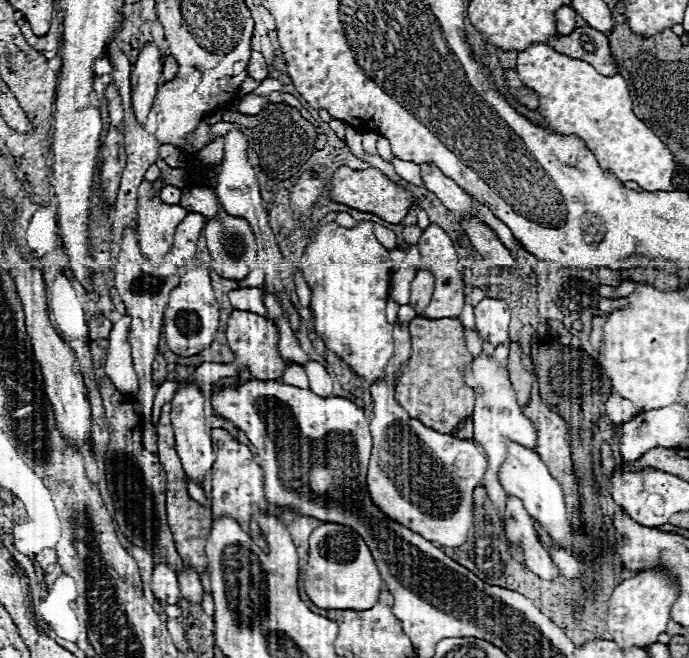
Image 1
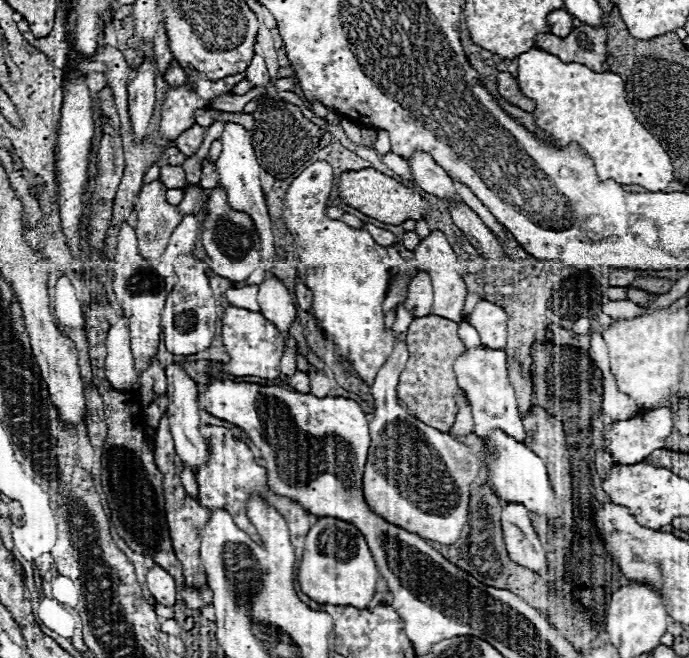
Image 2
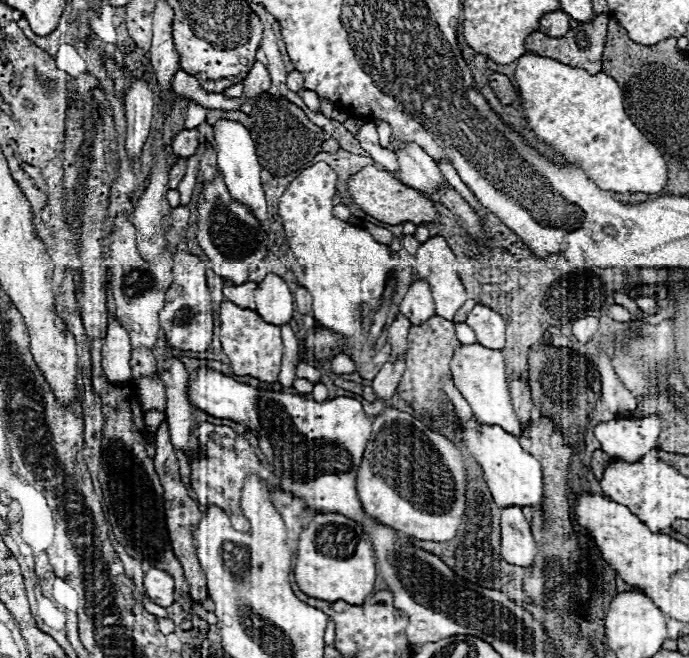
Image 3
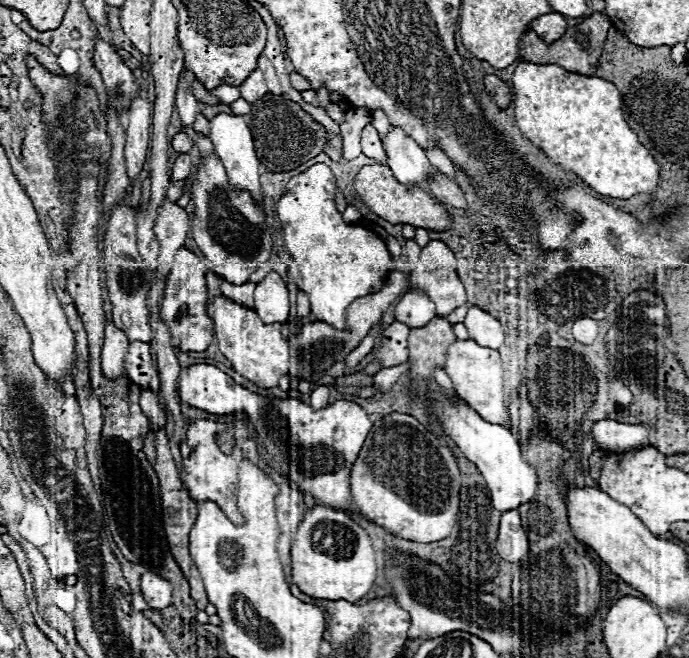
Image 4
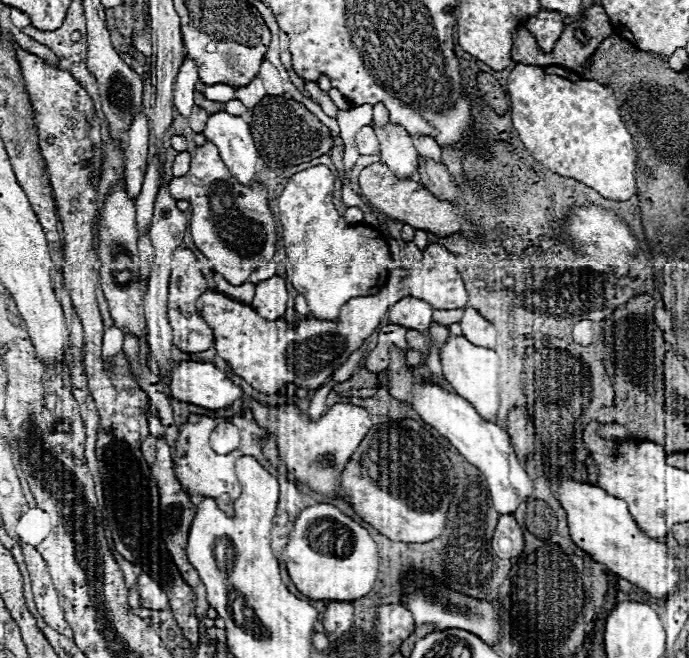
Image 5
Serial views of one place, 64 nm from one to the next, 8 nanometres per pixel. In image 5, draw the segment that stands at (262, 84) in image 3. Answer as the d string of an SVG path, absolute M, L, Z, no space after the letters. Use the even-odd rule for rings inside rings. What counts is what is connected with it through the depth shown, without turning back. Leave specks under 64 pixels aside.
M256 76L250 84L242 86L236 90L236 98L246 106L246 108L254 108L262 98L266 96L266 90L262 86L262 80L260 76Z

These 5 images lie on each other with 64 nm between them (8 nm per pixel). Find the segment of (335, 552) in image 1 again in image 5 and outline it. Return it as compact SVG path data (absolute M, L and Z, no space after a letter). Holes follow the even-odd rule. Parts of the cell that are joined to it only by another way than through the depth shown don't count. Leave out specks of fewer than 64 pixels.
M314 504L302 510L282 556L296 588L312 600L358 600L372 590L378 574L378 550L374 540L360 524L332 504Z

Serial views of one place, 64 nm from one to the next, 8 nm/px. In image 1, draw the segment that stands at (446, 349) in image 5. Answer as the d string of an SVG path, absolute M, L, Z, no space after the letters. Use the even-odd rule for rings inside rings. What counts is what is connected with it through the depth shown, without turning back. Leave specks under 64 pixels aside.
M500 345L496 348L496 354L492 358L488 358L484 354L474 358L470 364L470 370L466 372L466 384L470 388L474 388L474 392L476 392L476 406L474 406L474 416L472 416L474 440L486 450L486 456L488 456L488 470L484 474L484 488L488 490L488 498L492 500L494 508L498 510L502 528L504 528L504 508L506 508L508 494L504 492L504 488L498 480L498 472L508 456L508 440L512 440L524 448L532 448L532 450L536 446L536 426L532 420L528 420L522 414L522 406L518 406L514 388L512 388L510 380L506 378L506 370L504 370L506 356L508 356L508 346Z

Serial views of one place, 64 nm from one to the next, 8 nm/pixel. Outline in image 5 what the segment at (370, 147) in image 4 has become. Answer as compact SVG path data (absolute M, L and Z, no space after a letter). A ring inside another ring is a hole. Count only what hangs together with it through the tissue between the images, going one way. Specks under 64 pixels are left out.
M370 125L364 126L356 136L356 146L360 150L360 154L368 154L368 156L380 156L378 150L378 140L376 134Z

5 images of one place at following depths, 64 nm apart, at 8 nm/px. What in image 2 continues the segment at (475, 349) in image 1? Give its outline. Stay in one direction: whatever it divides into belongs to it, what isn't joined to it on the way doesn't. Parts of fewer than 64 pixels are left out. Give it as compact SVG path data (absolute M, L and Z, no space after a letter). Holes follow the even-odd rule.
M460 322L460 330L458 330L458 334L460 334L462 342L466 344L466 348L478 348L478 346L482 346L482 344L480 344L480 336L478 336L478 332L476 332L468 322Z

